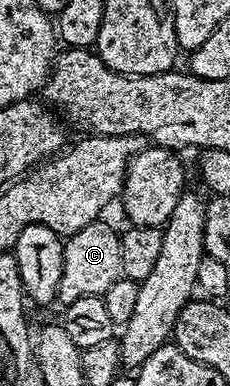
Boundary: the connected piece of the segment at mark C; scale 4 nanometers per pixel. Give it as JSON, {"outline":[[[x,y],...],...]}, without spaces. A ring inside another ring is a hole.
{"outline":[[[105,220],[87,224],[87,228],[79,228],[79,232],[64,239],[63,274],[59,276],[57,292],[57,302],[62,307],[75,304],[75,300],[83,300],[83,296],[104,296],[107,288],[111,288],[111,284],[123,276],[120,243],[121,234],[113,231]]]}

